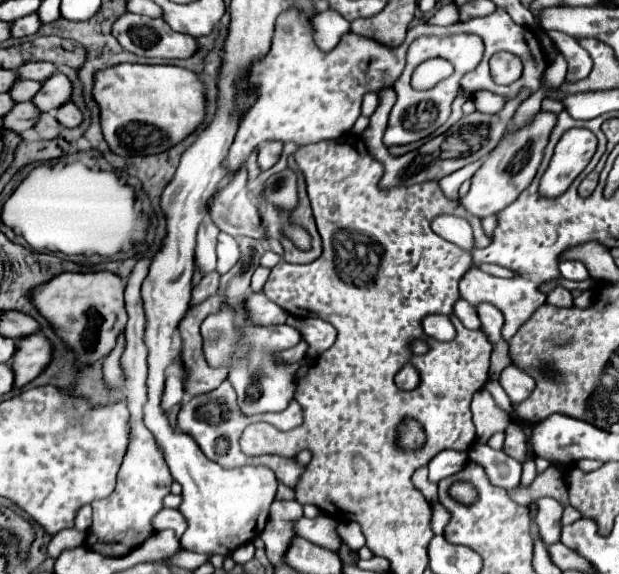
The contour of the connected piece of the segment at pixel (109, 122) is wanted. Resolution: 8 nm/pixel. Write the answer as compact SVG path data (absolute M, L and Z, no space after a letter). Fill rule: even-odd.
M121 63L103 69L95 75L95 101L101 111L101 129L111 151L121 157L157 155L169 151L187 139L207 117L207 87L203 79L183 67L175 65L131 65Z

